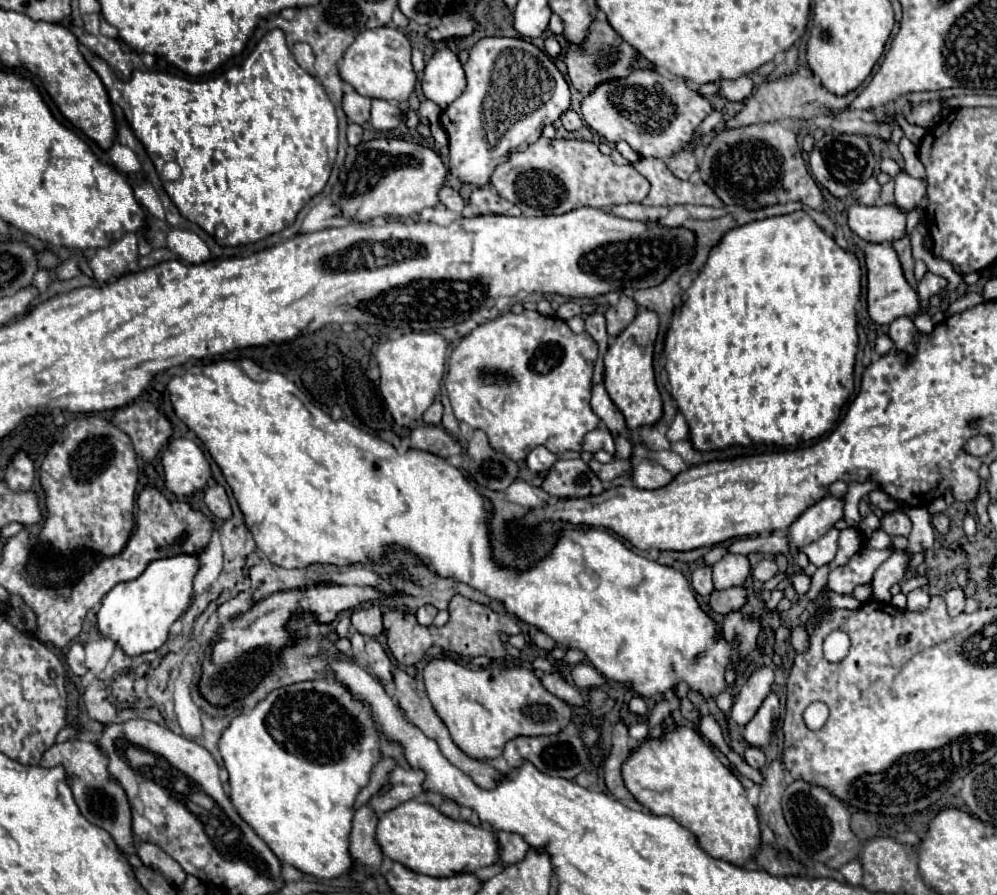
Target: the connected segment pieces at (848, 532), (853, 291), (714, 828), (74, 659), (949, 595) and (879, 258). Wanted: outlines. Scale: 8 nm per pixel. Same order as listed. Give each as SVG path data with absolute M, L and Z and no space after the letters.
M847 527L841 531L839 535L839 551L835 557L835 565L845 565L863 545L863 537L859 533L859 529L855 527Z
M795 211L789 215L767 217L761 221L747 223L727 231L721 241L711 249L707 257L707 269L703 265L701 273L693 285L685 291L687 299L681 309L673 315L667 339L665 339L665 369L669 375L671 395L677 401L679 411L685 415L691 431L691 443L699 451L723 449L729 445L751 445L751 443L771 443L779 447L799 447L811 443L831 429L839 417L841 405L853 391L853 363L857 353L857 317L855 303L861 293L861 267L853 253L841 249L831 235L827 235L805 211Z
M675 727L673 731L663 733L659 739L645 739L623 763L623 781L629 793L653 815L669 815L685 829L691 829L691 833L699 837L699 845L703 845L703 849L707 849L707 853L713 857L731 861L733 865L745 865L753 859L761 833L755 807L749 803L741 781L719 761L719 757L713 753L713 747L705 743L695 729Z
M71 643L69 651L65 653L65 663L75 675L85 675L87 667L85 667L85 651L81 643Z
M949 589L945 593L945 601L947 601L947 611L949 615L959 615L965 609L965 593L963 589Z
M861 243L859 245L865 253L865 261L867 261L867 305L869 305L869 317L879 323L891 323L899 317L915 317L921 307L919 307L919 297L915 293L915 289L907 283L901 261L897 251L889 245L889 243Z

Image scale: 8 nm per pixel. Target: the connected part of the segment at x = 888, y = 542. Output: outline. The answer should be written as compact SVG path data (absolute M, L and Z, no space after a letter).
M881 528L869 536L865 543L865 547L876 550L885 549L890 546L892 546L892 539Z

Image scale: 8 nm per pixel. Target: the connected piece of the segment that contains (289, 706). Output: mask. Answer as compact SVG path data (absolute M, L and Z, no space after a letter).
M331 679L303 681L275 689L251 713L231 721L221 735L219 751L229 771L233 807L281 863L319 879L335 879L351 871L347 845L355 799L359 791L369 785L373 767L383 759L381 733L365 701L355 699L349 689Z

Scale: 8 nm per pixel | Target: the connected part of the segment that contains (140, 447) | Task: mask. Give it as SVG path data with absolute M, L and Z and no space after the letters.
M133 401L113 411L113 425L125 431L137 455L151 461L163 445L167 445L173 429L171 423L159 413L159 409L147 401Z

